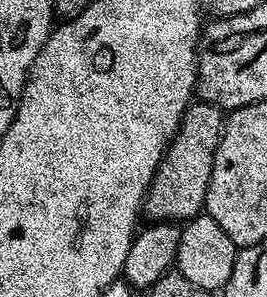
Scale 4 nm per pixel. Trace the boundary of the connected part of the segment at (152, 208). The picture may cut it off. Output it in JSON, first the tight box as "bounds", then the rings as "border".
{"bounds":[144,101,224,221],"border":[[[194,101],[186,108],[182,114],[182,126],[174,134],[173,139],[167,147],[164,157],[154,174],[154,180],[150,183],[150,188],[146,190],[146,201],[144,204],[145,214],[154,221],[189,221],[203,210],[206,201],[206,190],[210,184],[210,174],[212,173],[212,161],[218,148],[218,139],[222,136],[222,125],[224,122],[224,112],[221,107],[216,107],[212,103],[205,101]]]}

